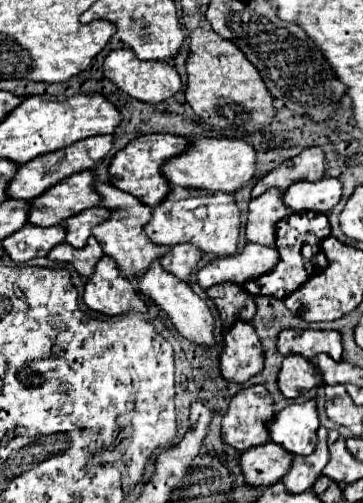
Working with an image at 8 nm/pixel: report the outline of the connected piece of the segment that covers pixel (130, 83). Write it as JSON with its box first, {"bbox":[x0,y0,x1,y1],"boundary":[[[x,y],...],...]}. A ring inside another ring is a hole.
{"bbox":[104,48,182,104],"boundary":[[[122,48],[122,50],[112,50],[106,58],[104,58],[104,68],[106,68],[106,78],[110,78],[120,90],[124,90],[128,96],[148,102],[148,104],[158,104],[170,96],[174,96],[182,82],[180,82],[180,74],[176,72],[176,68],[168,62],[142,62],[130,48]]]}

